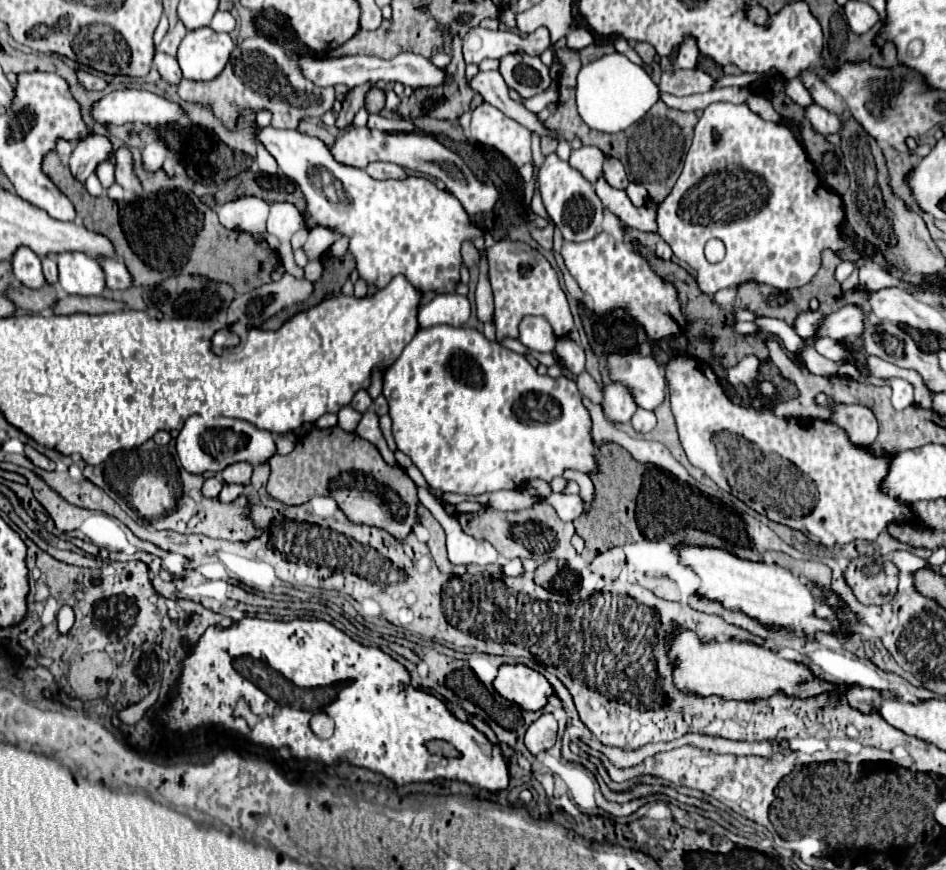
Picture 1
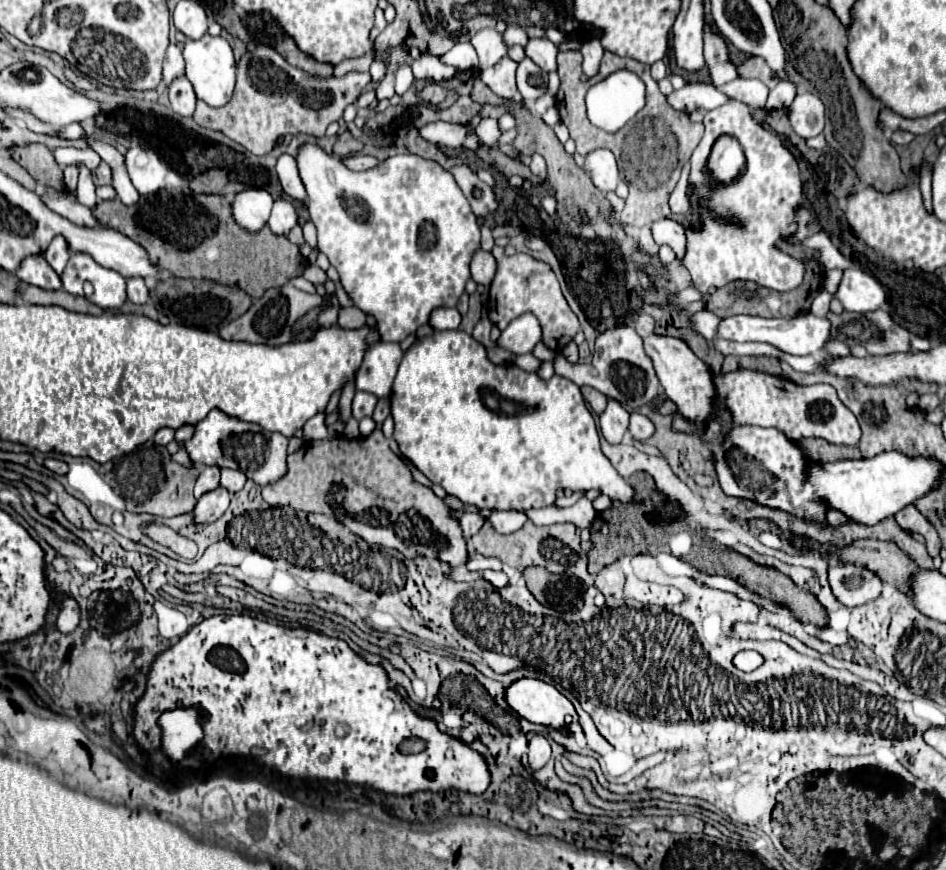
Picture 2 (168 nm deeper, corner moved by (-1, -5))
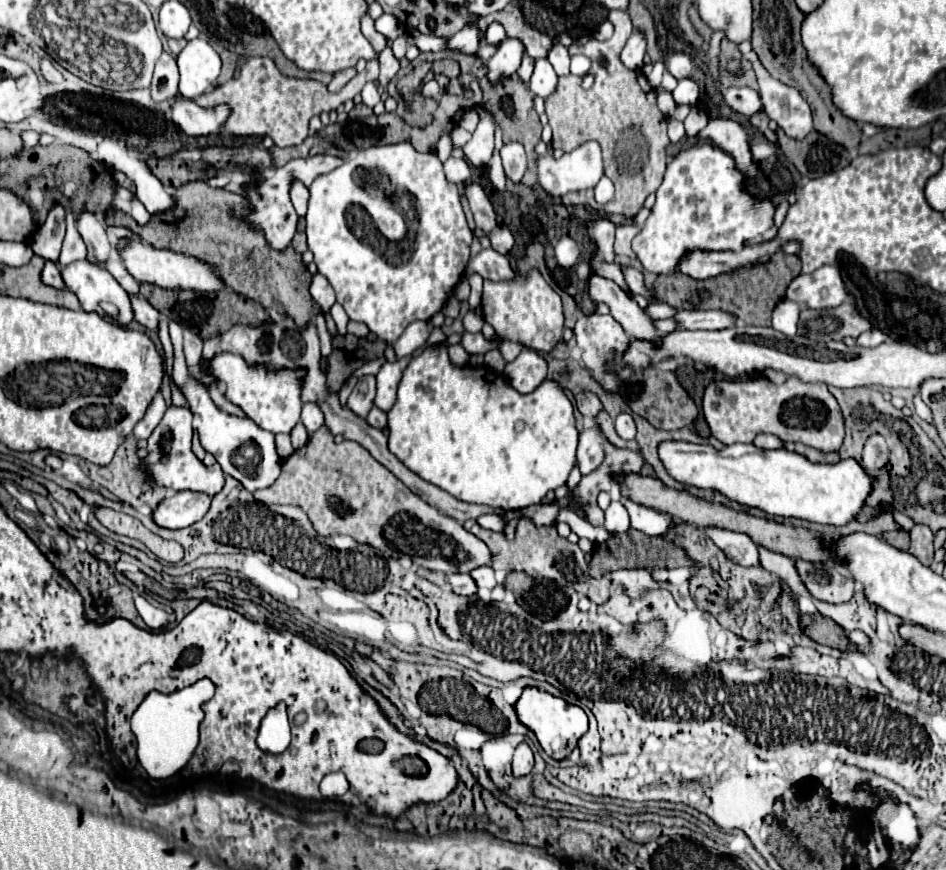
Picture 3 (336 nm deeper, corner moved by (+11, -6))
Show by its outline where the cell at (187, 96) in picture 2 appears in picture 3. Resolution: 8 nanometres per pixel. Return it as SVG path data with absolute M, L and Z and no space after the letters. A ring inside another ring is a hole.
M176 96L172 100L170 118L188 136L208 136L216 134L226 120L228 106L216 106L214 110L202 110L194 100Z

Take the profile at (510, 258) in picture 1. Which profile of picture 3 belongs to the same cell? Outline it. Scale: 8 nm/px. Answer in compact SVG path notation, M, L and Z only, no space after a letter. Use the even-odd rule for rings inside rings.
M532 268L526 276L518 276L514 280L504 282L484 280L484 294L480 306L484 322L488 322L506 340L520 342L522 346L540 352L550 352L562 340L564 332L562 300L546 284L546 280L536 268Z

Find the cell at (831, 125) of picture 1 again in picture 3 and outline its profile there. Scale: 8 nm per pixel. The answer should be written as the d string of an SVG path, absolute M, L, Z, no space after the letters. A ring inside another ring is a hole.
M742 42L742 46L738 46L738 48L754 66L762 102L764 102L764 112L790 138L802 140L812 130L812 110L810 110L808 102L802 98L802 94L798 90L794 90L792 86L786 86L766 74L766 70L758 62L758 58L754 58L750 42Z

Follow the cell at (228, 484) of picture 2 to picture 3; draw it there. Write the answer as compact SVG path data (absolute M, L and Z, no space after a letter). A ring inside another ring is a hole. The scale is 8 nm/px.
M170 406L162 422L156 426L154 434L148 438L148 458L144 460L144 466L150 472L150 476L156 480L156 484L168 490L198 490L214 496L224 488L224 472L218 464L204 466L196 460L191 449L192 432L194 430L192 430L190 410Z

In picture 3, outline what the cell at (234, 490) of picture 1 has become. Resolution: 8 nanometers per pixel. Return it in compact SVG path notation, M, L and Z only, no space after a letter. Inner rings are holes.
M172 492L154 510L154 522L170 530L188 528L206 516L210 502L212 496L204 492Z

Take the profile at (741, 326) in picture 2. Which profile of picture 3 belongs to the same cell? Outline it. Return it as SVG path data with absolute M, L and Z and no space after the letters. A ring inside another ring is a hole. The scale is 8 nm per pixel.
M682 310L676 320L684 330L728 330L738 324L738 318L724 310Z

